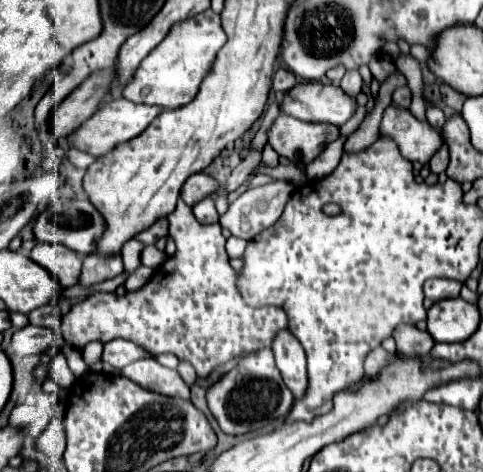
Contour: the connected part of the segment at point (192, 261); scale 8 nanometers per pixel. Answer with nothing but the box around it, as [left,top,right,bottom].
[62,200,288,378]

